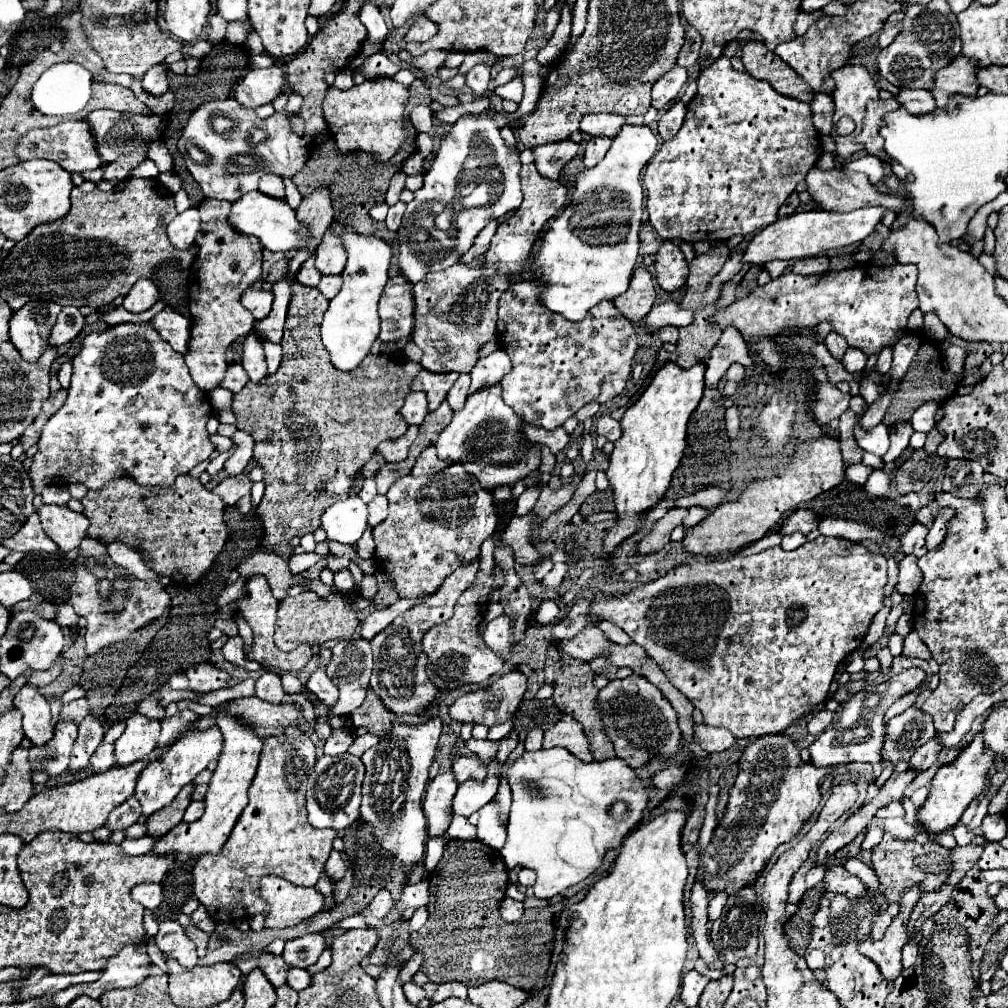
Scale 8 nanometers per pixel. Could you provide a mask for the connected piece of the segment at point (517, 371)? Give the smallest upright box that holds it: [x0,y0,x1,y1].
[498,281,638,429]

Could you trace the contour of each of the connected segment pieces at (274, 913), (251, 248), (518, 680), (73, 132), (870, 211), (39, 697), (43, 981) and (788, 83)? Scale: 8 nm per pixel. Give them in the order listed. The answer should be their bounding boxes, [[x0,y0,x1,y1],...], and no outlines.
[[260,875,324,929],[186,199,262,391],[450,669,526,727],[16,121,102,173],[744,207,884,265],[14,685,56,745],[18,969,98,1001],[740,41,814,103]]

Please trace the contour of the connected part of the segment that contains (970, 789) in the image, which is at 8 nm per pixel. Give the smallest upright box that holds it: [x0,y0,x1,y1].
[918,733,994,833]

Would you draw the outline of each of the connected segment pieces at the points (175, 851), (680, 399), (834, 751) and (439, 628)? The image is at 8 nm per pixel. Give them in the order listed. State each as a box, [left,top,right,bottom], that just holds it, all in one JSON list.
[[152,701,264,861],[604,361,706,555],[810,667,926,767],[422,537,504,691]]

